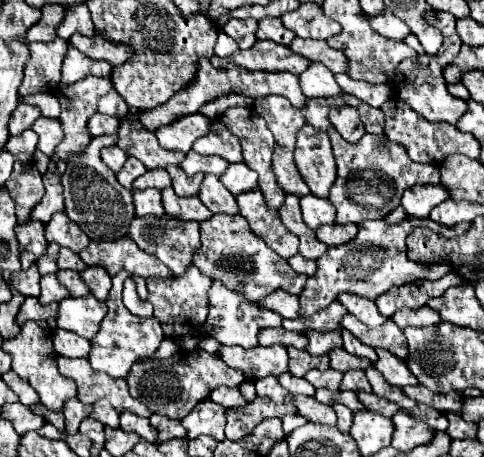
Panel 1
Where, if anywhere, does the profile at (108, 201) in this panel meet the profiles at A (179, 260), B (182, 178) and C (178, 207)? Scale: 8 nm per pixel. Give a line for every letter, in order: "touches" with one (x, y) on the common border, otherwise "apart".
A: touches (129, 224)
B: apart
C: apart

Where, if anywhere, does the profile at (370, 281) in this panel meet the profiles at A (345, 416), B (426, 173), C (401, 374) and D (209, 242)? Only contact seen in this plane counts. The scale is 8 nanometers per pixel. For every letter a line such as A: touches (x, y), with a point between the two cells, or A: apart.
A: apart
B: touches (370, 219)
C: apart
D: touches (304, 285)

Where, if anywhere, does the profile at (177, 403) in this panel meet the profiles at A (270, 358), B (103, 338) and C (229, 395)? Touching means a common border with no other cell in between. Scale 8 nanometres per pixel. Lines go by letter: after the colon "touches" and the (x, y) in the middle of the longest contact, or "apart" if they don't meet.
A: touches (231, 367)
B: touches (135, 362)
C: touches (222, 385)

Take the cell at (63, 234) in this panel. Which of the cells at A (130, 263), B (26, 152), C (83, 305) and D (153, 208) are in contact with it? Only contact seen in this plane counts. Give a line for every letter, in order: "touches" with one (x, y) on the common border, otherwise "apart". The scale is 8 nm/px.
A: touches (84, 247)
B: apart
C: apart
D: apart

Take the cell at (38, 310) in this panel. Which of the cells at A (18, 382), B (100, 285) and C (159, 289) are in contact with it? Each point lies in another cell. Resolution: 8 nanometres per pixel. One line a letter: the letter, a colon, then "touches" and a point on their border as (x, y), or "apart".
A: apart
B: apart
C: apart

